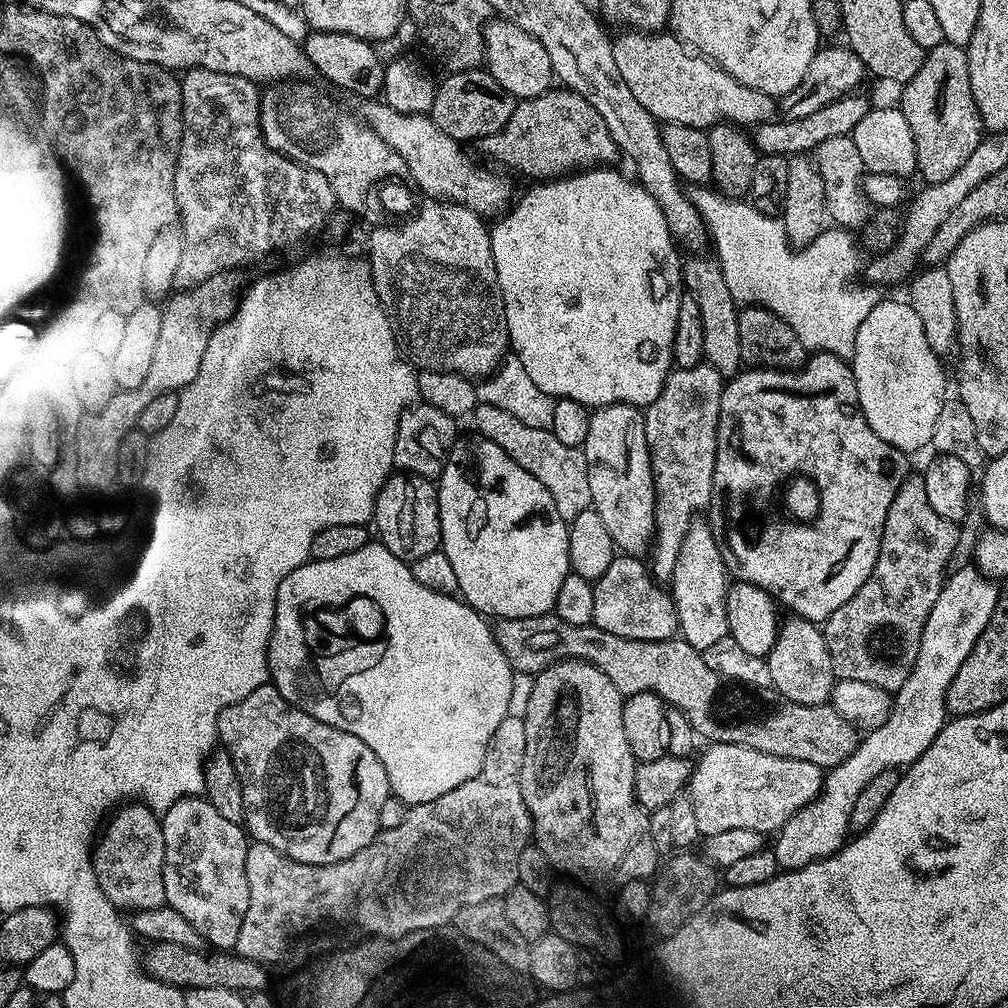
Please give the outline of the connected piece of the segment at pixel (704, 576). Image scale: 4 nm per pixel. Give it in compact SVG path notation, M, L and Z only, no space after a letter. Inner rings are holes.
M693 520L686 530L686 538L682 538L678 562L674 566L674 574L670 581L670 595L676 604L680 623L679 635L687 644L701 650L714 646L714 642L728 635L726 598L730 587L721 541L720 544L716 541L717 533L705 521L704 525L702 520Z

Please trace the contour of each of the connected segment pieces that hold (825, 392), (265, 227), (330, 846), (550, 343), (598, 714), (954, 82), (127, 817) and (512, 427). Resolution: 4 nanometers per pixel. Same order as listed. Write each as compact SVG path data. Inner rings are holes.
M817 352L809 355L801 368L777 370L752 366L737 372L724 385L718 418L710 524L713 529L720 530L724 515L732 508L726 548L736 559L739 579L763 588L783 607L785 604L789 613L804 620L823 622L838 610L838 606L854 598L874 570L888 507L894 502L900 482L910 475L908 460L899 448L890 446L870 430L860 409L858 386L849 361L829 352ZM798 476L807 476L814 481L820 492L820 514L815 520L788 524L776 520L761 528L748 521L752 508L766 503L775 494L776 487L778 492L785 481Z
M188 70L182 76L184 133L174 170L176 211L184 230L182 259L176 275L176 288L180 290L206 282L206 278L219 272L243 269L243 264L252 264L279 248L302 243L319 228L321 231L338 208L334 190L325 176L313 174L303 164L265 144L260 129L259 95L253 94L247 104L243 94L236 92L245 84L243 76L226 76L222 72Z
M271 682L258 686L258 690L250 690L250 694L246 694L246 698L236 700L233 704L227 704L220 712L216 730L219 743L222 745L223 751L230 754L230 758L234 762L234 770L240 779L242 802L244 803L243 827L253 841L266 846L274 846L274 850L278 850L303 864L333 864L336 860L346 860L353 856L359 848L364 848L376 836L380 828L378 810L382 808L382 802L386 802L390 789L382 762L378 762L374 750L370 750L370 746L366 746L366 742L362 742L362 738L358 738L341 728L336 728L333 724L322 722L308 712L302 711L299 706L282 698L282 694Z
M601 166L581 170L575 174L565 174L547 182L533 183L536 185L520 201L517 199L495 221L496 225L494 223L491 225L492 253L498 274L498 286L506 310L511 355L522 362L523 369L530 374L531 381L539 389L552 397L582 402L589 406L605 404L647 406L654 402L654 398L658 398L669 372L674 367L672 347L674 326L678 326L678 302L682 295L682 256L676 253L677 241L666 226L666 218L658 202L654 202L652 195L635 179L627 180L622 173L612 171L616 170Z
M559 660L535 673L530 706L526 706L526 759L518 783L532 815L535 847L542 849L553 869L581 876L592 884L609 884L619 890L631 880L648 878L657 871L658 853L651 834L651 818L636 800L638 761L626 742L622 722L625 697L602 670L584 660Z
M947 42L927 49L918 74L914 74L899 92L898 107L906 122L910 122L910 134L914 134L918 176L929 185L953 177L977 149L986 132L970 90L967 51Z
M124 802L111 813L110 819L109 824L107 821L103 825L104 837L95 841L90 856L90 872L98 878L102 894L106 894L106 898L120 910L128 908L132 912L141 912L165 907L161 817L143 802Z
M477 403L470 423L476 427L473 429L479 435L502 446L502 450L506 450L506 454L510 454L510 458L514 458L514 462L522 466L522 470L530 470L530 474L534 474L534 478L538 478L538 482L542 482L542 486L550 490L550 498L554 498L554 507L558 509L558 514L562 514L564 520L570 522L578 518L582 510L592 507L590 474L583 447L566 446L558 442L558 438L554 438L552 431L526 426L509 411L488 404Z

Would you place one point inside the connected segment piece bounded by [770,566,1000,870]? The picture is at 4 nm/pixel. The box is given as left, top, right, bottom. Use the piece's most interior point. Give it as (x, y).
(966, 602)

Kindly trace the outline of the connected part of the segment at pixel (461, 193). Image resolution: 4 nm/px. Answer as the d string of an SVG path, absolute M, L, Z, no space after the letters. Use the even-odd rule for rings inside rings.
M385 102L365 104L368 105L365 106L364 112L362 111L364 123L376 131L386 142L386 146L390 146L399 154L402 162L406 162L411 183L417 184L425 192L425 197L433 200L451 200L453 204L466 206L485 218L495 217L509 207L513 199L512 184L503 176L505 173L479 168L464 153L465 145L450 138L450 134L446 134L433 122L431 115L408 115Z

